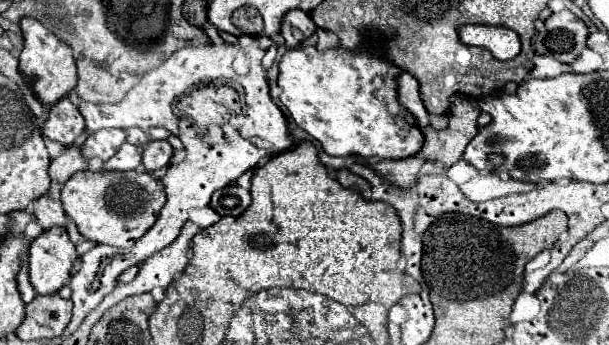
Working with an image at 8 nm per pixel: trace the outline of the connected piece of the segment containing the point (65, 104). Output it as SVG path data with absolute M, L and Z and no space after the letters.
M69 95L49 107L49 115L43 125L45 137L69 147L83 131L85 131L85 119Z

